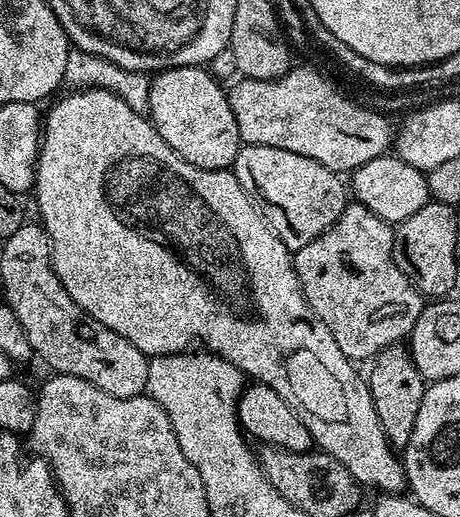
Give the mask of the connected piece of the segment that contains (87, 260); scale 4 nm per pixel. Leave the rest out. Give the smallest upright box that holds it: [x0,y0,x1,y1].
[32,89,407,495]

